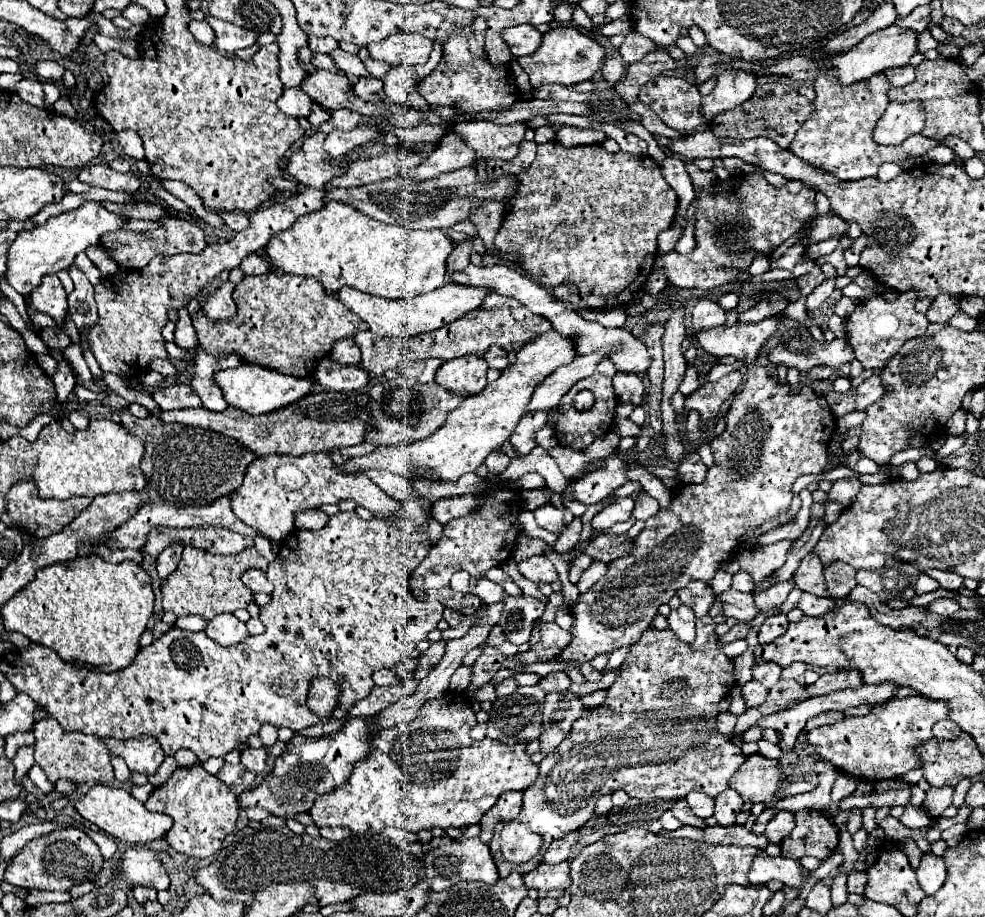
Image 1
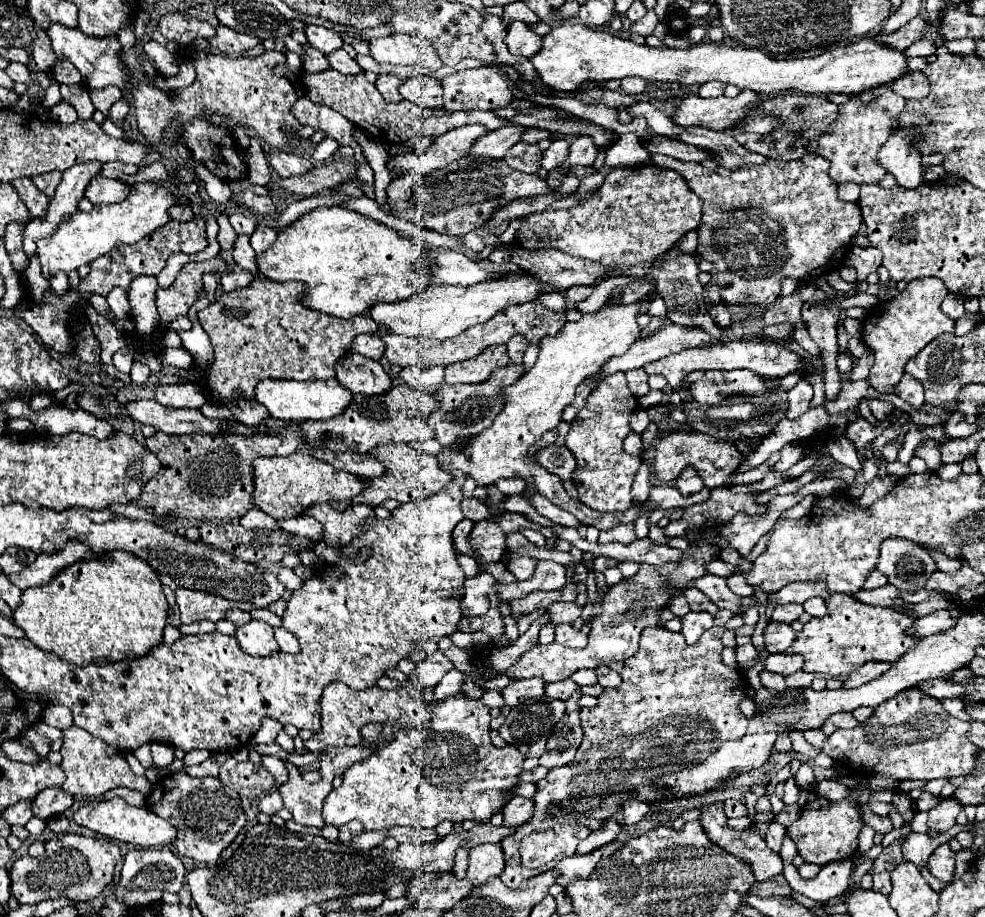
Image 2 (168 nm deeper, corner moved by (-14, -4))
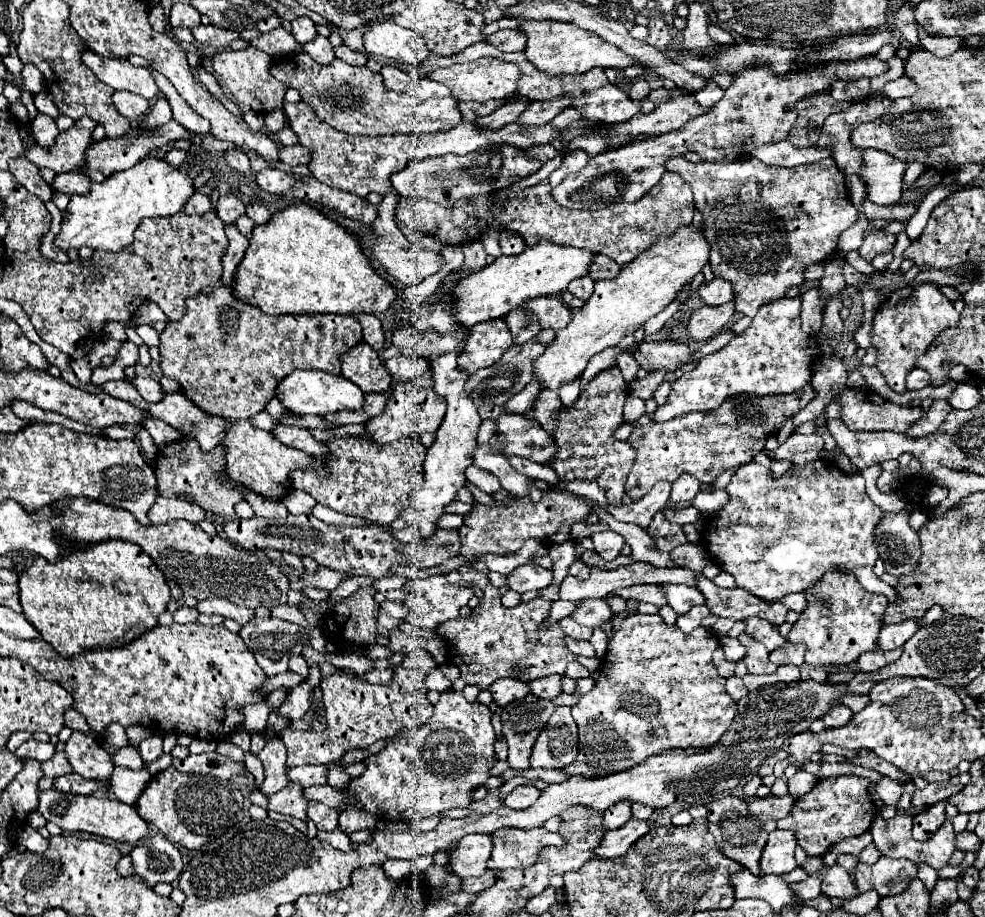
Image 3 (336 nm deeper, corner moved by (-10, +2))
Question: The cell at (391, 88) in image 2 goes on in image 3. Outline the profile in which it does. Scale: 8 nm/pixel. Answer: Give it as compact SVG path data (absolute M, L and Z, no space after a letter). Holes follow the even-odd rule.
M383 65L381 75L383 75L383 85L385 85L389 91L403 91L405 85L411 81L409 75L405 75L405 73L399 71L397 67L389 67L389 65Z

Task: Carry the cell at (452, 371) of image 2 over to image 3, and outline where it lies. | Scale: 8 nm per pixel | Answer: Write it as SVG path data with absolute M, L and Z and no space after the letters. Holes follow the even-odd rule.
M491 319L471 327L463 351L457 355L457 365L463 373L471 375L479 369L491 367L511 347L511 333L503 319Z

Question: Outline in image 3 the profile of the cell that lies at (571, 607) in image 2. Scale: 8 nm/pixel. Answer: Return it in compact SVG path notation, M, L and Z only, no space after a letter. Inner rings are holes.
M585 599L577 605L577 609L569 617L571 619L575 617L575 621L585 627L599 627L601 621L611 619L613 613L603 599Z

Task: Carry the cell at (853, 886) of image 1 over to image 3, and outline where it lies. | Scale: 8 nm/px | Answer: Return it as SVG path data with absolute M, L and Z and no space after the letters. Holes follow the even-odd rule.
M879 857L875 865L857 863L855 867L855 885L859 891L875 889L883 897L901 893L911 877L917 877L917 867L907 859Z

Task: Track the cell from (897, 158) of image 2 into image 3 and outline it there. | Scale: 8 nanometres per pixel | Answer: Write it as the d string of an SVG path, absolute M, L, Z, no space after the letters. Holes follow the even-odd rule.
M865 149L863 159L865 169L863 173L859 173L859 177L863 177L867 185L867 199L879 205L899 203L907 163L879 149Z

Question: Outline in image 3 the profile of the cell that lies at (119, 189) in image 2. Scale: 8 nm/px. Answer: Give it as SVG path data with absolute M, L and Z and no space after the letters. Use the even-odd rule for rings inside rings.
M67 171L67 173L59 173L53 181L53 187L59 193L67 193L67 195L87 195L91 189L91 179L85 173L79 171Z

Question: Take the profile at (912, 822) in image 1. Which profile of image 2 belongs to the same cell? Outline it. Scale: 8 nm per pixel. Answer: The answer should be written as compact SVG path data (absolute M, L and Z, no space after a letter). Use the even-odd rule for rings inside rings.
M956 824L948 831L940 833L935 839L925 833L909 833L903 843L903 861L911 861L921 869L925 867L927 859L939 845L949 842L958 833L966 830L968 830L967 825Z

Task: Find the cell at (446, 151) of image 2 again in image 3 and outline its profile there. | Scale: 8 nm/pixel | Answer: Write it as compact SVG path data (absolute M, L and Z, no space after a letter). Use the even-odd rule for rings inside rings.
M521 97L519 101L509 101L509 103L505 103L505 105L499 107L493 115L477 117L473 123L475 123L477 127L481 127L481 129L493 129L493 131L497 131L497 129L501 129L501 127L505 127L505 125L509 125L509 123L515 123L517 117L519 117L525 109L527 109L527 99Z

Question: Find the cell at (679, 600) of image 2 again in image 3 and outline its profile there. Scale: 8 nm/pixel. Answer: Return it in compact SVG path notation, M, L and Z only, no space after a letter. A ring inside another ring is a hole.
M635 585L631 589L617 589L613 591L615 595L621 595L623 599L627 597L635 597L637 601L643 601L643 603L653 603L657 607L663 607L667 605L667 599L665 599L665 589L661 585Z

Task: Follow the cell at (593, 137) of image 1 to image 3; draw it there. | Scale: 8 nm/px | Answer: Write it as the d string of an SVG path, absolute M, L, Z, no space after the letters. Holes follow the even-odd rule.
M575 149L575 151L569 151L565 157L563 157L563 163L561 163L561 173L575 173L579 169L583 169L587 163L589 163L589 155L583 151L583 149Z

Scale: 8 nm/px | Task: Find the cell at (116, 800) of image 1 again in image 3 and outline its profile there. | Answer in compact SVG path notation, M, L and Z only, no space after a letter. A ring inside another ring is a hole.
M47 789L39 793L39 813L51 821L57 823L65 831L85 831L93 835L101 835L107 839L115 841L129 841L137 843L141 837L149 833L149 825L145 819L139 817L135 807L125 805L117 799L107 799L107 797L93 797L93 795L71 795L71 793L59 793L55 789Z

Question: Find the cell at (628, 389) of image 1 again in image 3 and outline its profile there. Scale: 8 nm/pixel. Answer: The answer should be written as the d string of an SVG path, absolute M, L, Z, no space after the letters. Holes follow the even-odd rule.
M621 353L619 355L619 361L617 361L617 367L621 369L623 377L627 383L633 383L637 379L637 371L639 371L639 365L637 361L629 355L629 353Z

